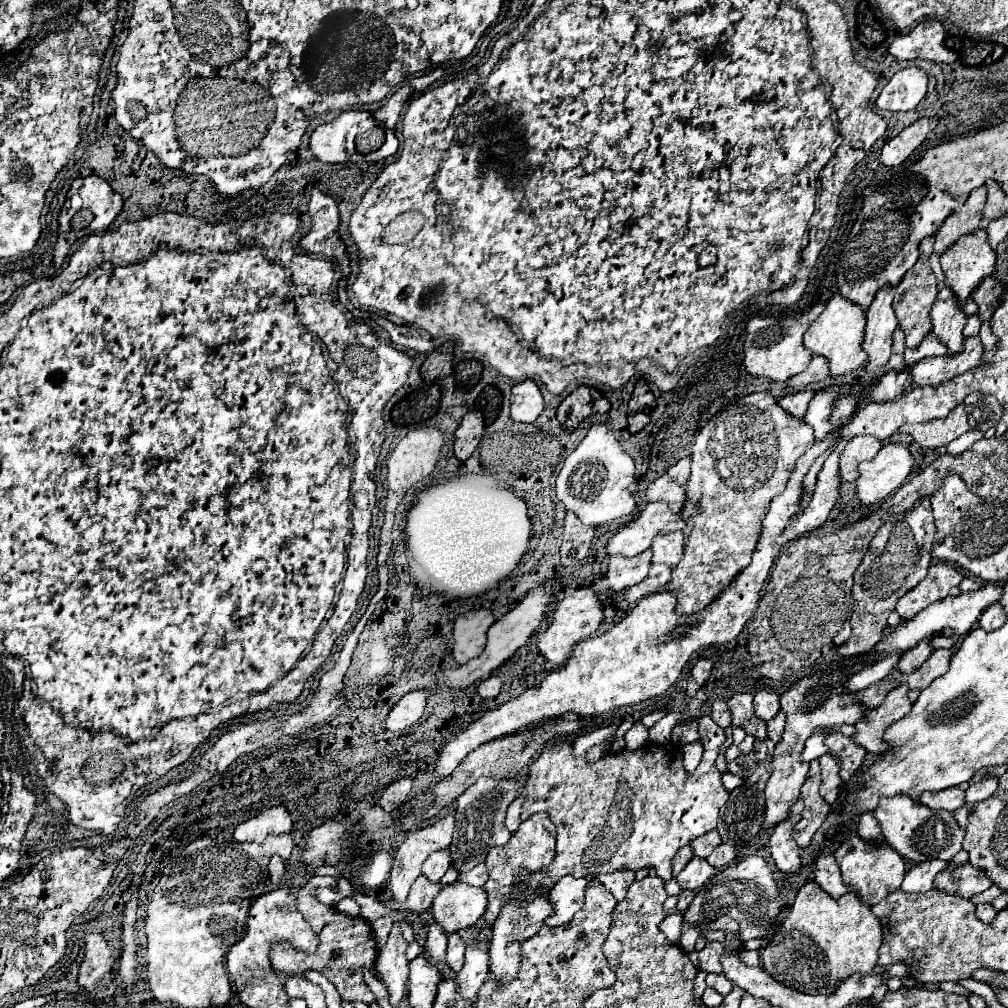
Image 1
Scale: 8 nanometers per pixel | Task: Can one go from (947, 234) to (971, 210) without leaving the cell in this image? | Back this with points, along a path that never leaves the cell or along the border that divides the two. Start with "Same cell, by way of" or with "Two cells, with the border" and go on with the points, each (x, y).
Same cell, by way of (961, 223)

